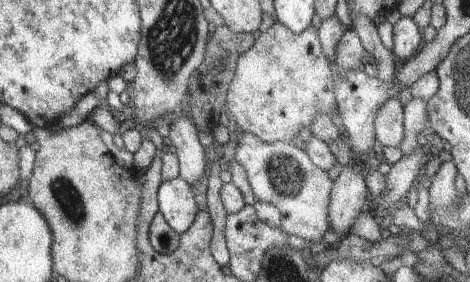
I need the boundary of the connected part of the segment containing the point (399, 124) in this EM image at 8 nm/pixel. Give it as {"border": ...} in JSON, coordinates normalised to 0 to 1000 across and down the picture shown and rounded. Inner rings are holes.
{"border":[[[830,348],[798,422],[800,511],[804,528],[851,521],[862,496],[860,383],[851,358]]]}

